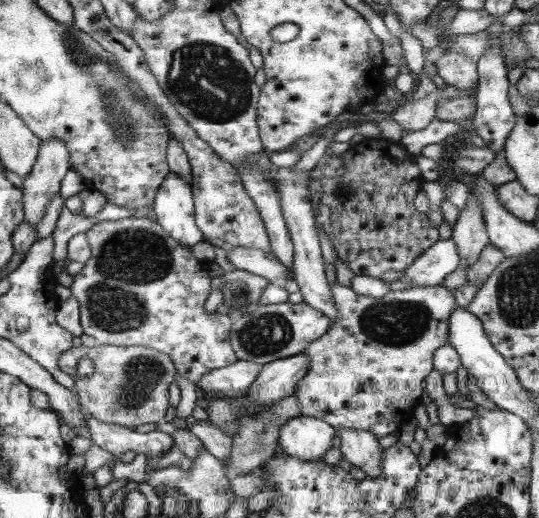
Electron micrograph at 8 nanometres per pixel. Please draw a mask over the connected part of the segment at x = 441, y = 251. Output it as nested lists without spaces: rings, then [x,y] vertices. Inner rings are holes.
[[[452,238],[439,240],[433,247],[425,251],[419,258],[414,260],[414,263],[410,267],[406,268],[406,274],[403,280],[409,280],[416,287],[426,287],[439,285],[447,274],[451,274],[457,267],[460,266],[460,254],[455,246],[455,242]]]

